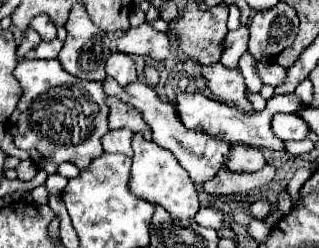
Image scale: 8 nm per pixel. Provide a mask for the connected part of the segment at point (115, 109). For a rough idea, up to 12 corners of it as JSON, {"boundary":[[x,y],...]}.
{"boundary":[[108,97],[108,127],[128,127],[150,139],[142,115],[128,103]]}

